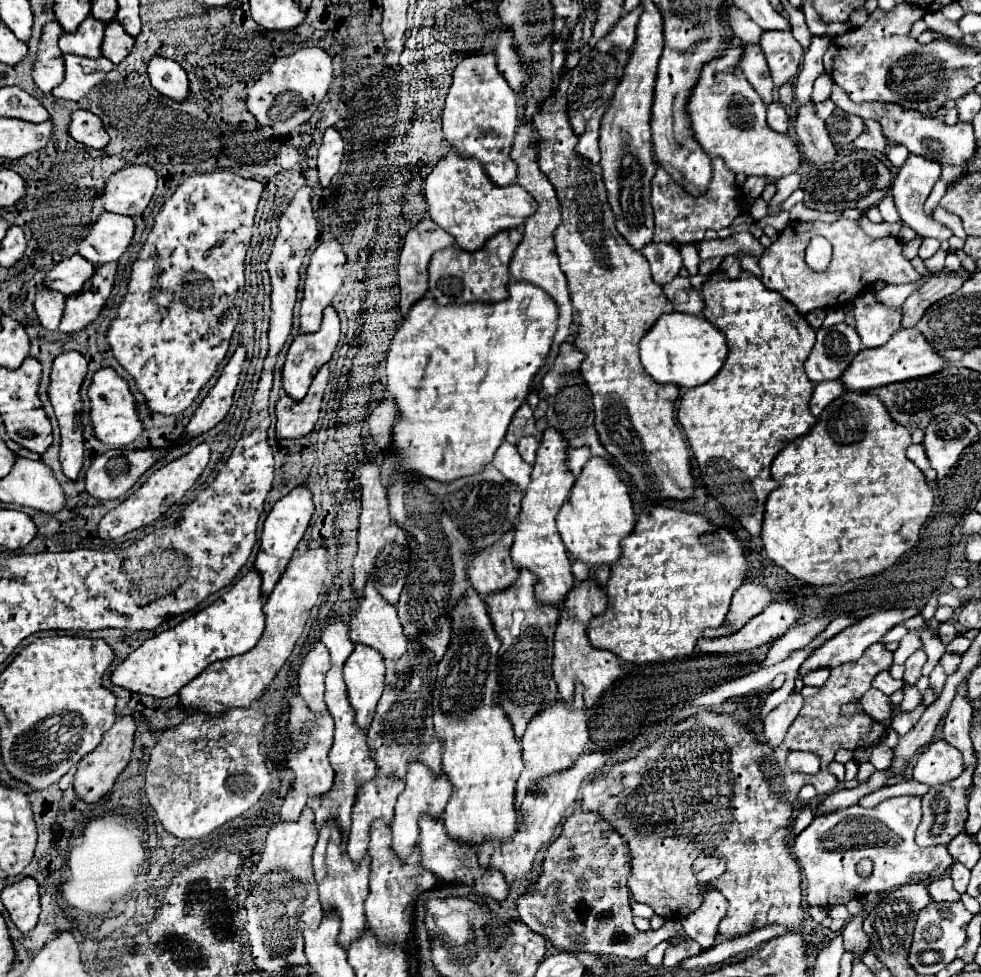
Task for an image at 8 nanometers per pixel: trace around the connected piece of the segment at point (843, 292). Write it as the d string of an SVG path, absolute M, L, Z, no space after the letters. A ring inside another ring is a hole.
M839 220L835 224L791 222L789 228L785 228L779 234L779 238L767 248L767 254L759 264L763 270L761 282L769 290L783 294L783 298L795 304L803 314L815 308L839 306L843 300L855 298L861 290L873 286L879 280L887 284L907 284L927 280L927 276L917 274L911 262L903 256L903 242L899 238L895 236L871 238L863 232L863 228L855 220ZM815 234L825 236L833 246L833 260L829 268L823 272L815 272L805 264L805 248Z

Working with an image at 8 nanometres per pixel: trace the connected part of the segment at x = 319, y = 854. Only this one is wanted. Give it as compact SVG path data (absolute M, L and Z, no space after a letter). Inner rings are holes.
M323 826L319 830L319 840L313 852L313 868L315 868L315 878L319 884L319 896L323 910L337 912L341 918L341 934L339 934L339 944L343 948L349 948L349 944L363 934L365 926L365 912L363 912L363 902L369 894L369 852L359 866L347 858L347 852L341 848L343 834L339 834L339 826Z

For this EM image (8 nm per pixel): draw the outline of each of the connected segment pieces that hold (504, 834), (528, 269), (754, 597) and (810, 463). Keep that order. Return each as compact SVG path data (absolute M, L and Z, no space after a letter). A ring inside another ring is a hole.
M473 586L467 588L467 594L455 604L451 610L451 642L437 664L437 682L433 690L433 722L437 734L443 738L443 770L447 772L453 792L447 802L443 820L445 830L463 842L471 842L475 846L481 844L483 838L509 840L517 832L517 810L515 810L515 784L523 770L521 762L521 744L515 738L513 724L507 712L499 704L499 674L497 674L497 652L499 652L499 636L495 628L491 628L491 618L487 614L487 604L475 592Z
M521 120L519 124L519 132L517 132L517 138L515 138L515 144L511 148L511 158L515 160L517 164L517 184L521 188L525 188L537 202L537 210L535 214L531 214L527 220L525 220L525 232L523 232L523 240L521 244L517 246L517 250L513 252L513 258L511 258L511 264L509 264L509 272L511 272L511 278L513 280L523 280L523 282L531 282L539 288L543 288L547 294L553 296L553 300L557 302L561 314L559 314L559 328L557 328L557 334L555 334L555 342L553 342L553 352L557 350L557 346L561 342L565 342L565 338L569 338L569 332L571 332L571 294L569 294L569 288L567 288L567 278L563 276L561 268L559 268L559 260L557 260L557 254L555 254L555 242L553 242L553 230L559 226L559 220L561 220L561 210L559 210L559 200L557 200L557 194L551 186L551 182L547 180L547 176L539 170L537 166L537 150L535 150L535 138L539 138L539 134L535 134L535 130L531 130L531 126L527 128L525 122Z
M745 582L743 586L739 586L733 594L731 600L731 612L725 618L723 628L715 628L715 630L705 630L703 636L705 638L717 638L721 636L721 632L731 634L737 628L745 626L753 616L757 616L765 606L771 604L771 592L761 586L761 584L753 584L753 582ZM731 620L731 624L729 624Z
M845 392L841 398L837 398L835 402L831 402L819 416L819 422L811 428L811 432L807 436L797 438L797 442L791 442L785 446L785 450L773 460L771 466L771 474L773 478L779 482L779 488L771 492L767 506L765 506L765 520L763 520L763 528L761 528L761 540L765 546L767 556L781 568L785 568L791 576L803 580L805 584L813 584L813 586L825 586L825 584L841 584L841 582L849 582L849 580L857 580L857 578L865 578L865 576L873 576L883 572L885 568L893 566L897 562L899 556L907 554L913 550L915 542L919 540L919 530L925 524L925 520L929 518L931 510L933 510L933 492L927 486L927 480L923 476L923 472L905 456L907 446L911 444L911 432L903 426L899 426L897 422L893 422L893 418L887 414L885 406L881 404L879 398L871 396L871 394L859 394L859 392Z

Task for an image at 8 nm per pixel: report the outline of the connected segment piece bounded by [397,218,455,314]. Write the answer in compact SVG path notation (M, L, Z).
M431 218L421 220L415 228L411 228L405 234L405 244L399 256L399 266L397 266L397 274L399 274L399 290L401 290L401 302L399 302L399 310L401 314L407 314L409 308L427 292L427 264L431 260L431 254L435 250L443 250L447 246L451 246L455 242L455 238L451 238L451 234L447 234L443 228L439 228Z

